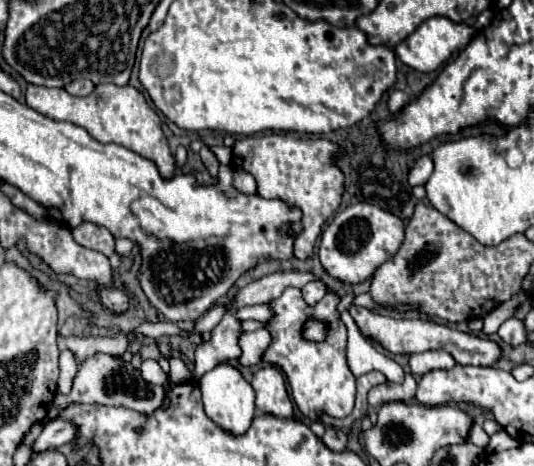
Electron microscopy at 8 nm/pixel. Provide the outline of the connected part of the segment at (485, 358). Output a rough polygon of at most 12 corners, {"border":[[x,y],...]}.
{"border":[[351,306],[365,338],[391,354],[445,350],[491,366],[501,348],[423,318],[397,320]]}

